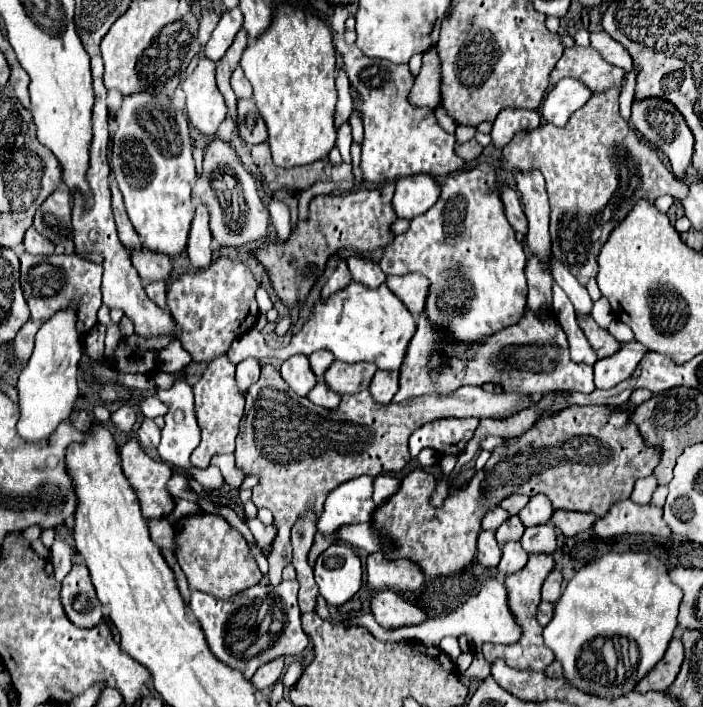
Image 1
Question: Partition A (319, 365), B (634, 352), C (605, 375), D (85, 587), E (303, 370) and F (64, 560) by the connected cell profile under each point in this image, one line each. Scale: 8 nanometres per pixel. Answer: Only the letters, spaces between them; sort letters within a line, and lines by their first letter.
A
B C
D
E
F

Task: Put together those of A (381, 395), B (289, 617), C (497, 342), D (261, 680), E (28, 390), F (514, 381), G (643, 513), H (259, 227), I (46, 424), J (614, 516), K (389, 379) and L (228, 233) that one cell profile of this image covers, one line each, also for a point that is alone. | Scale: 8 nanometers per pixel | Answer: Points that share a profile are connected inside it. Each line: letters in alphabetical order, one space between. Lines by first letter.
A K
B
C F
D
E I
G J
H L

